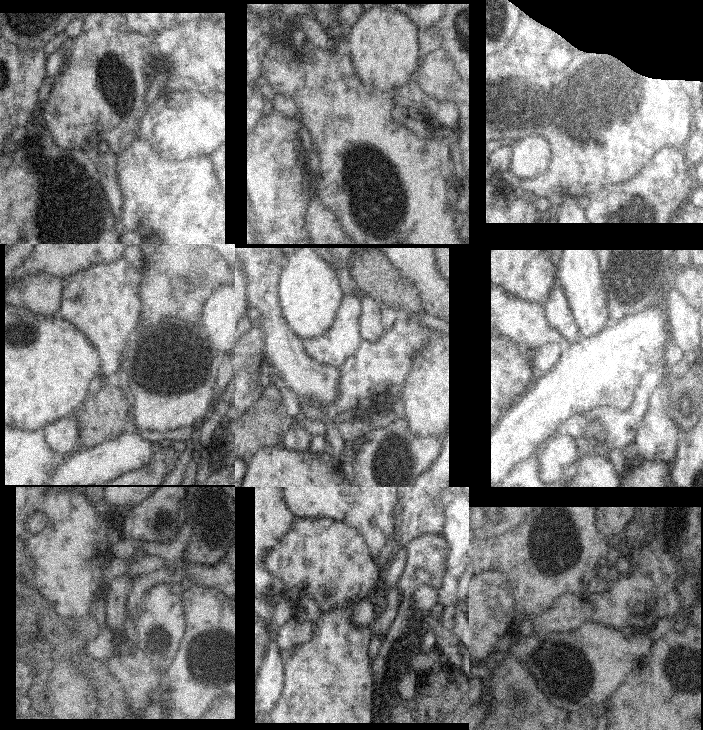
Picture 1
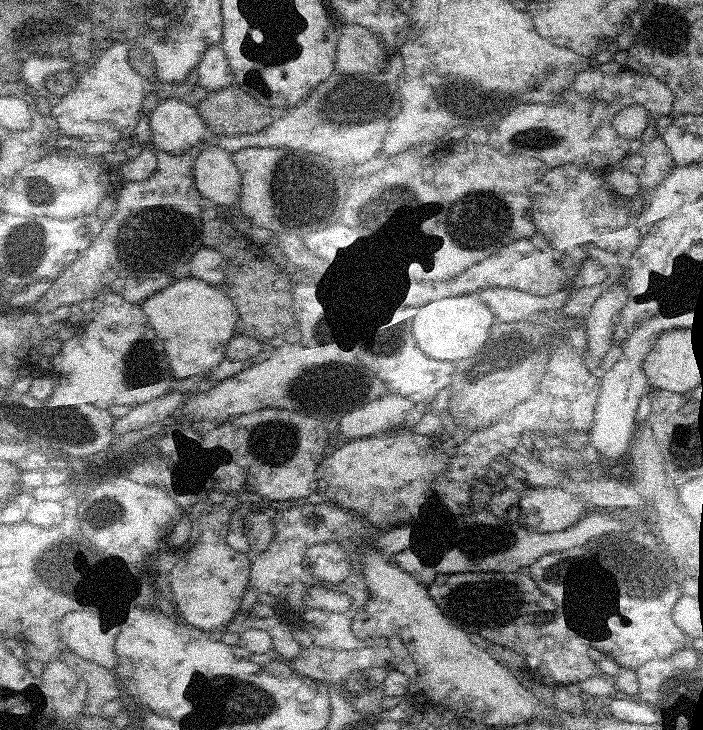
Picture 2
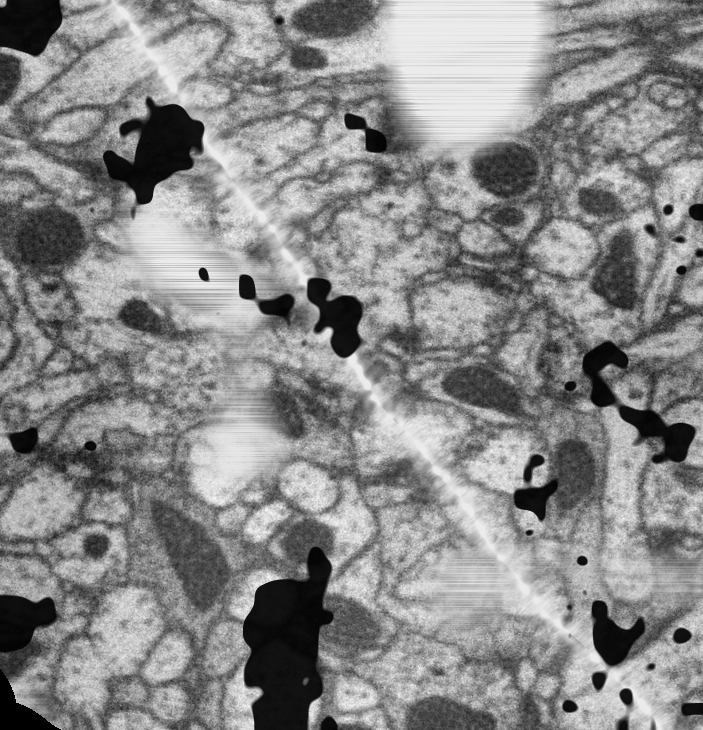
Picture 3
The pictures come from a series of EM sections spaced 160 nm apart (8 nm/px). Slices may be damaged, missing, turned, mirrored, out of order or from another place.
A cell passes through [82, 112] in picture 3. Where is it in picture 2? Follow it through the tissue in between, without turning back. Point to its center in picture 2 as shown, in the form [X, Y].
[91, 635]

